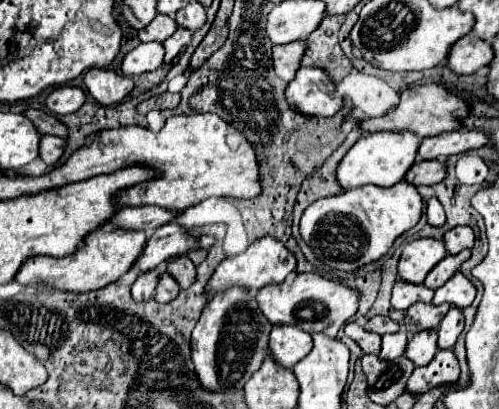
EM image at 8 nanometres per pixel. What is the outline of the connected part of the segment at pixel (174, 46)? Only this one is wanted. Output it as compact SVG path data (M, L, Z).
M178 28L168 40L164 40L162 44L164 44L164 50L166 50L166 54L164 54L164 62L168 64L168 62L172 62L172 58L190 42L190 38L192 38L192 34L188 32L188 30L182 30L182 28Z

